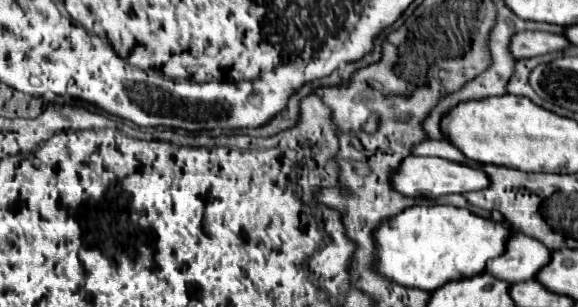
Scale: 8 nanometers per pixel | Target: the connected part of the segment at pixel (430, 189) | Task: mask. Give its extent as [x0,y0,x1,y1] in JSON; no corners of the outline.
[392,156,490,198]

